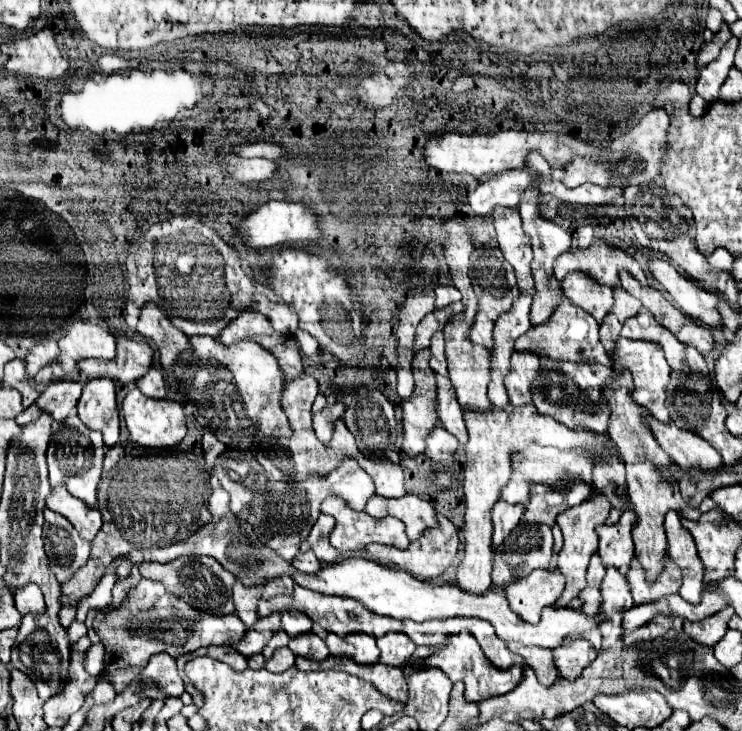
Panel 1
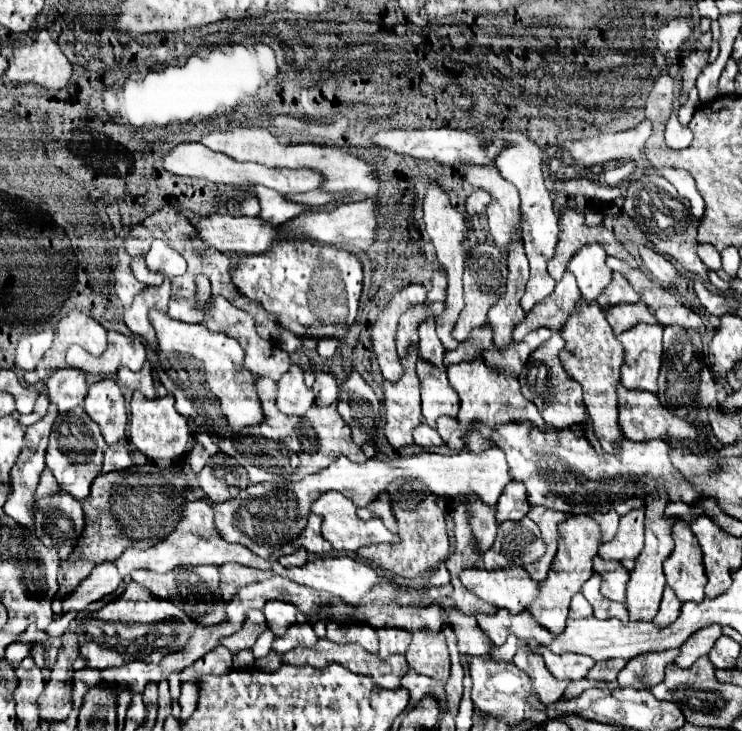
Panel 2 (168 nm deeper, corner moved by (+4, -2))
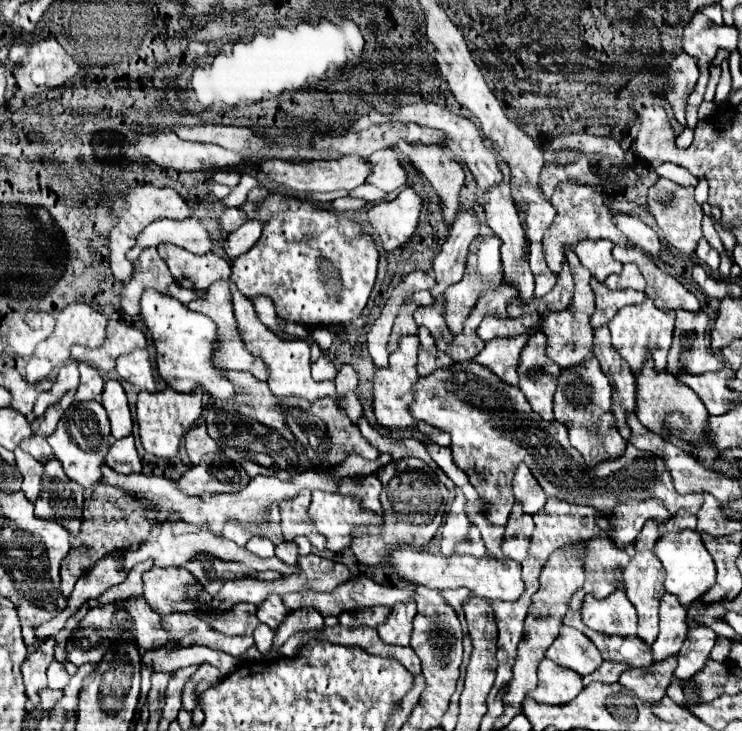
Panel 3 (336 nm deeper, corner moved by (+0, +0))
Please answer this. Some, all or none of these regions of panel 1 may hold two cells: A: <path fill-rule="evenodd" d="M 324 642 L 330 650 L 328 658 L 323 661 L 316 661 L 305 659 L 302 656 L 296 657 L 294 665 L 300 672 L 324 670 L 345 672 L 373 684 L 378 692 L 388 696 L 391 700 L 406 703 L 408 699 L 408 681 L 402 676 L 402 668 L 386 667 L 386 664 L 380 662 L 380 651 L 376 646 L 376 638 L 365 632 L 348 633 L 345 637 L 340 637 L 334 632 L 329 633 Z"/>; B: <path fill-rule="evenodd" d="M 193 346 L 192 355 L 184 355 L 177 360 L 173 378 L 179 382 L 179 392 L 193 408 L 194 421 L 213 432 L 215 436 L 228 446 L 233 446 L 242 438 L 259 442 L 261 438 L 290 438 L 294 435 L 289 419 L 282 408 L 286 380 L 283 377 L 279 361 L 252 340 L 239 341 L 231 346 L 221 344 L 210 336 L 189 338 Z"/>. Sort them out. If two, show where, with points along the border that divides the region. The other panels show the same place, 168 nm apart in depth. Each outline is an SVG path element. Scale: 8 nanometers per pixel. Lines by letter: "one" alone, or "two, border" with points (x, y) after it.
A: two, border (330, 655), (349, 658), (360, 664), (370, 664), (379, 661)
B: one

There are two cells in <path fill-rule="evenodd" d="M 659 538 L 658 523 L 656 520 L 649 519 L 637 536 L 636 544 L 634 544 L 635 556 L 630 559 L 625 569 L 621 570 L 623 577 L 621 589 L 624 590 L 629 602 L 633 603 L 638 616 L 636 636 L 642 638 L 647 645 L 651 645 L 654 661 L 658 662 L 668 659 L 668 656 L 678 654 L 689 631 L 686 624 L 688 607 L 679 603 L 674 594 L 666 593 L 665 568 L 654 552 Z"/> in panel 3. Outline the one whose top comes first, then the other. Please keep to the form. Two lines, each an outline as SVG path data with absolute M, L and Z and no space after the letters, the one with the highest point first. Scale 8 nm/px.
M649 519L639 532L634 544L635 556L630 559L625 569L622 569L623 584L621 589L624 590L629 602L633 603L638 616L638 631L636 636L642 638L647 645L653 645L659 633L659 609L661 598L666 594L664 585L665 568L661 561L657 559L654 549L657 540L659 540L659 527L656 520Z
M671 593L662 596L658 614L660 629L657 639L651 645L654 661L660 662L680 652L689 631L687 614L688 607L679 603L677 596Z

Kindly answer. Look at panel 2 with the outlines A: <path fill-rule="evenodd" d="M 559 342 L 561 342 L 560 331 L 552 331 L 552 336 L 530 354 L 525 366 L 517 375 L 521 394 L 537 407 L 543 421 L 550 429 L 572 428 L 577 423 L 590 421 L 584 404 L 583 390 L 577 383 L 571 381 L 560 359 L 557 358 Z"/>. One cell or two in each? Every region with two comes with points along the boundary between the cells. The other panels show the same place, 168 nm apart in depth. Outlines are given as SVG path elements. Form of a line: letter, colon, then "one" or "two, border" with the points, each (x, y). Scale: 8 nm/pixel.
A: one

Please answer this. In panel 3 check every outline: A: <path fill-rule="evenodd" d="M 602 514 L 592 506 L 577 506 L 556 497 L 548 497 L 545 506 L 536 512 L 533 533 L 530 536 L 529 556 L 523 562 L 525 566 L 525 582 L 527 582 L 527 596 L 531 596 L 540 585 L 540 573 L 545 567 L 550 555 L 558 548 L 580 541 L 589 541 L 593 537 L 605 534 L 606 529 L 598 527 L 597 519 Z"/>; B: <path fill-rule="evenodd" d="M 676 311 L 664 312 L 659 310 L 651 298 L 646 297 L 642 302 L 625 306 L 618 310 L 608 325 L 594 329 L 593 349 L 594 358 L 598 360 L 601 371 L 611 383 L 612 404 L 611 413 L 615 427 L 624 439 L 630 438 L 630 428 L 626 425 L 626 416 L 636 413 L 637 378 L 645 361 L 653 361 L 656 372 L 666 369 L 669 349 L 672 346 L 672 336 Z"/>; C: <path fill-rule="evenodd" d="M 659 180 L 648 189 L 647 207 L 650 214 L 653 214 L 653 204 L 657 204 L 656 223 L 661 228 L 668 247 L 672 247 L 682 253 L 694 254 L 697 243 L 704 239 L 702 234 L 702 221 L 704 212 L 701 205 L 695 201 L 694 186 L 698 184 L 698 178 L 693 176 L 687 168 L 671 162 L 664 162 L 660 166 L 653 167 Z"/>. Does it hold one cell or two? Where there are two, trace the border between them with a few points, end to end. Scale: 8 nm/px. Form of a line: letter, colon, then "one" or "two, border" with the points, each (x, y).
A: one
B: two, border (608, 325), (612, 347), (635, 375)
C: two, border (660, 177), (664, 176), (683, 186), (693, 187)

